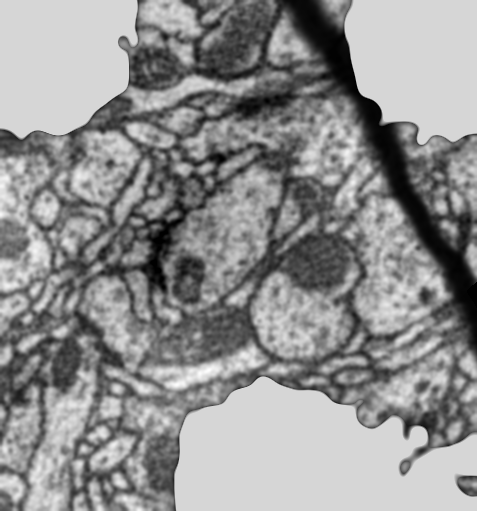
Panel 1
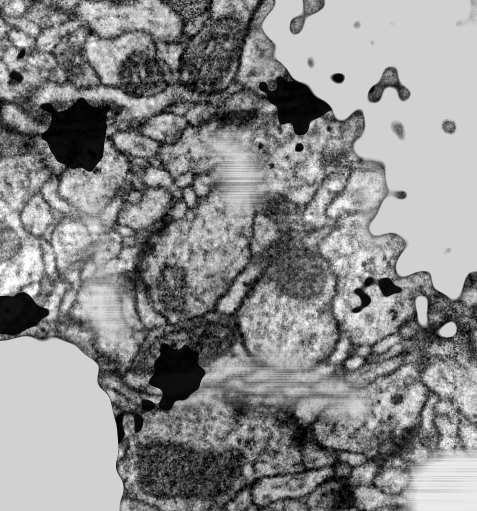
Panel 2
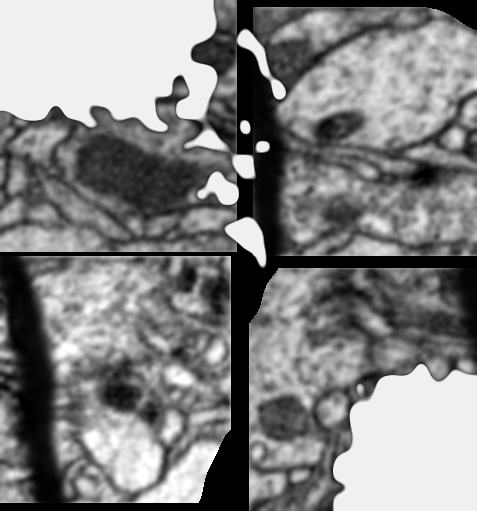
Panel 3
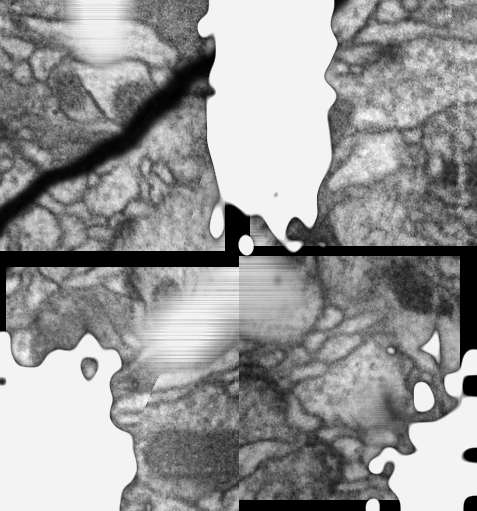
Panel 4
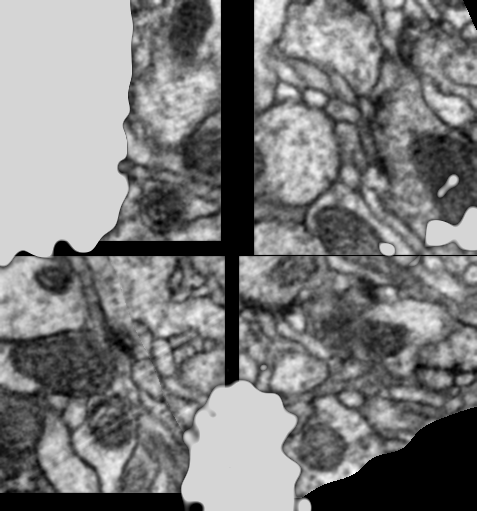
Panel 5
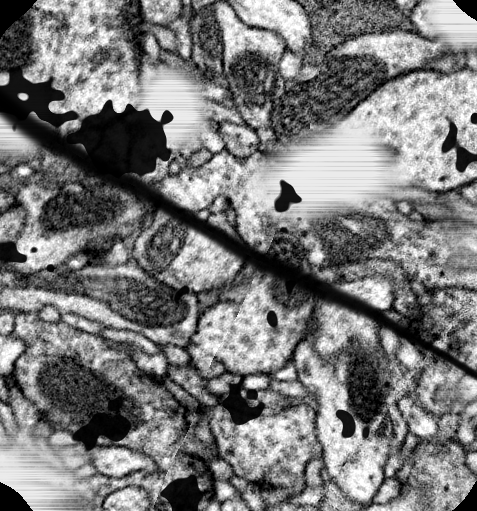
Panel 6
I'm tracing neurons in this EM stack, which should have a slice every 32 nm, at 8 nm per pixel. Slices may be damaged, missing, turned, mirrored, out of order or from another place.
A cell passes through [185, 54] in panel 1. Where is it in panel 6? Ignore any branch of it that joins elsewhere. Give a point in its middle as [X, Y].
[290, 64]

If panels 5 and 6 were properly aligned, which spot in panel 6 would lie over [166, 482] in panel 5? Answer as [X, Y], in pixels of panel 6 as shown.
[179, 48]

